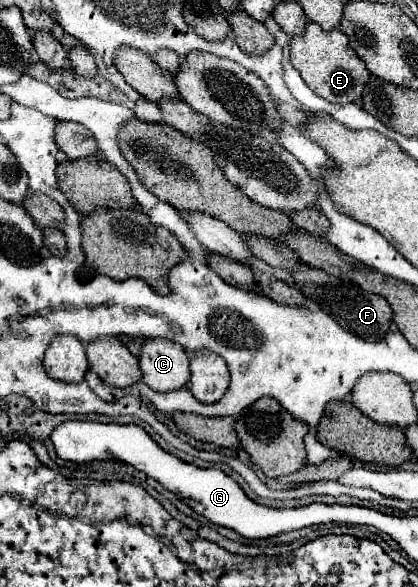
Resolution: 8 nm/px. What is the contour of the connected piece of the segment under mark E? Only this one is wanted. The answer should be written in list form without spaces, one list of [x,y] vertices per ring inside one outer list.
[[[310,22],[304,30],[304,34],[294,36],[290,44],[290,58],[294,68],[300,72],[304,82],[324,100],[334,104],[348,104],[358,102],[362,98],[362,92],[368,84],[370,72],[366,70],[366,64],[358,58],[358,54],[350,48],[348,38],[344,32],[334,28],[332,32],[322,30],[318,24]]]

